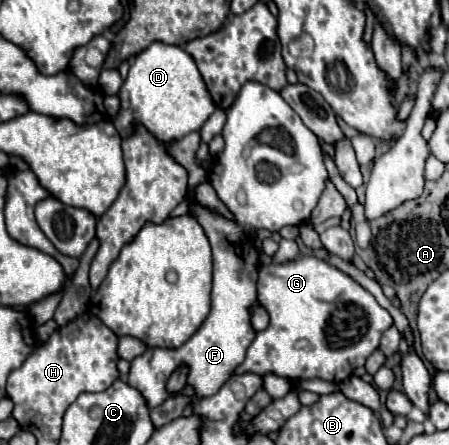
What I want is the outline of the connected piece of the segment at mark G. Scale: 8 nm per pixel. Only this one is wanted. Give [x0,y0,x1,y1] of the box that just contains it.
[234,255,392,383]

